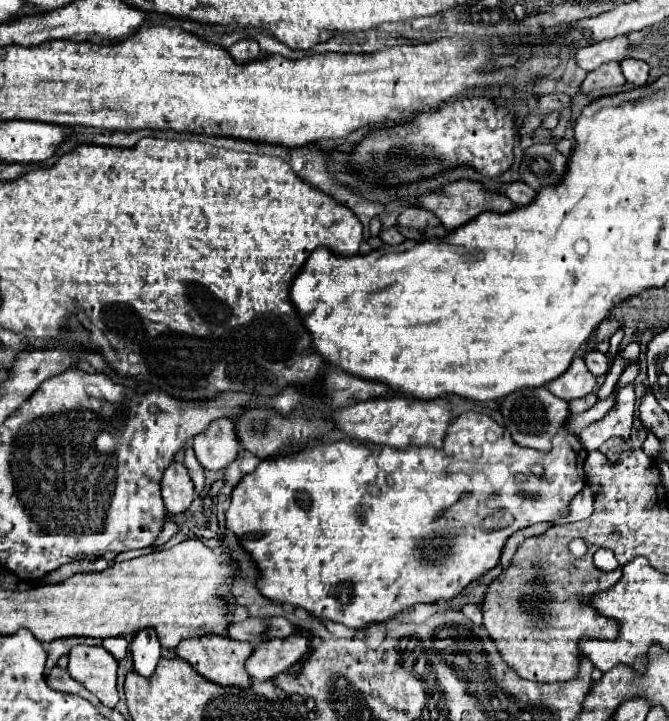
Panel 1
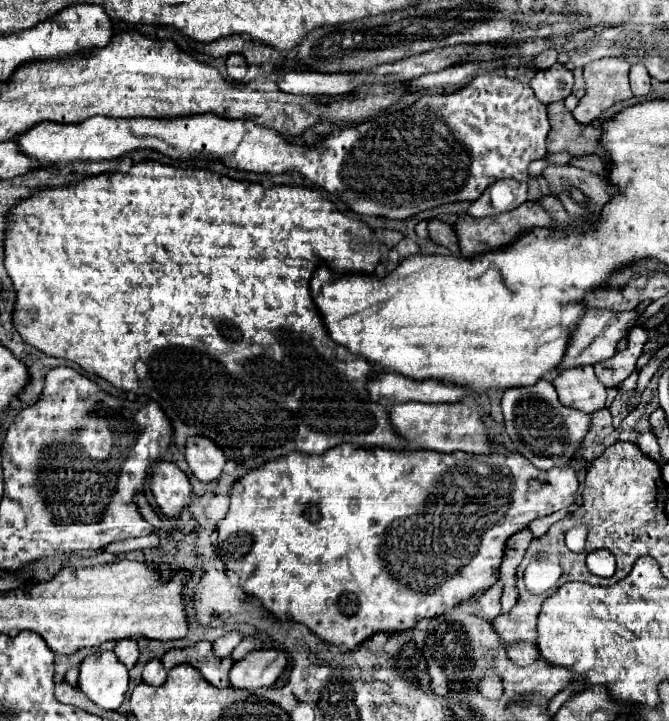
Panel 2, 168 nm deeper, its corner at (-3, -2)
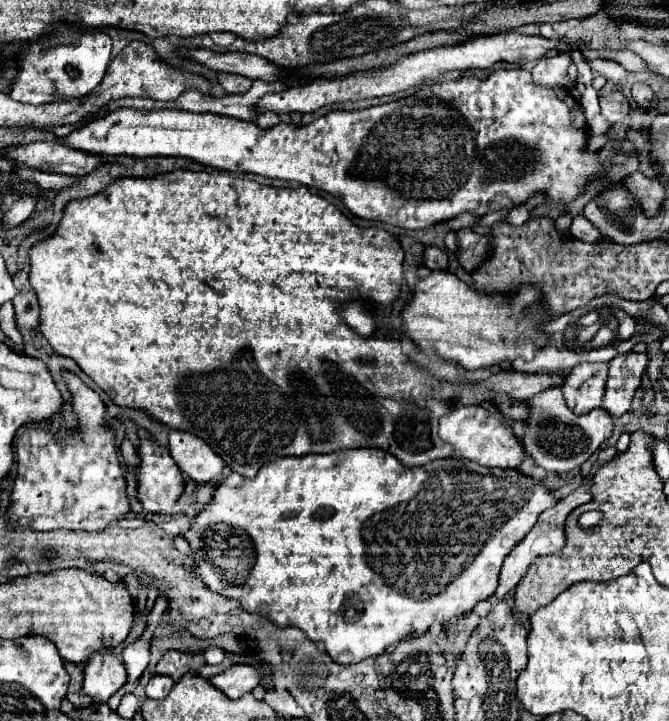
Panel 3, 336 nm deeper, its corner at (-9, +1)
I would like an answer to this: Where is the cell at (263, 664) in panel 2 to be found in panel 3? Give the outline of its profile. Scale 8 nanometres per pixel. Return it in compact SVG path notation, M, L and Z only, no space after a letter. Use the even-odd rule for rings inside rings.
M232 665L226 671L212 675L208 681L226 697L238 699L244 693L250 693L260 683L260 673L252 665Z

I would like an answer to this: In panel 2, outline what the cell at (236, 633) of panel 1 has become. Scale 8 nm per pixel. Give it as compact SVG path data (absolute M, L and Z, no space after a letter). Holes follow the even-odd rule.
M230 630L226 632L222 638L214 640L214 648L216 648L216 656L230 656L232 650L240 644L242 634L238 630Z

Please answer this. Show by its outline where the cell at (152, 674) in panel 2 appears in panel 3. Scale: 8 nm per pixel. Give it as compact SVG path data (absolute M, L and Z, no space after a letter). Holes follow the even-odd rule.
M154 675L154 677L150 677L150 681L146 685L146 697L148 699L164 699L170 693L172 685L174 685L174 681L170 681L170 677Z

